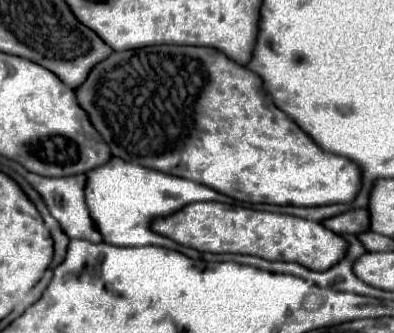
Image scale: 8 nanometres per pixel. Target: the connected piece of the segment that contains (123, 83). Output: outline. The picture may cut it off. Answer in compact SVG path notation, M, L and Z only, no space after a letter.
M149 46L113 52L91 70L89 78L75 92L93 126L111 146L113 156L211 186L235 200L279 206L351 204L361 190L361 168L355 162L319 148L311 136L273 104L259 76L215 48Z

